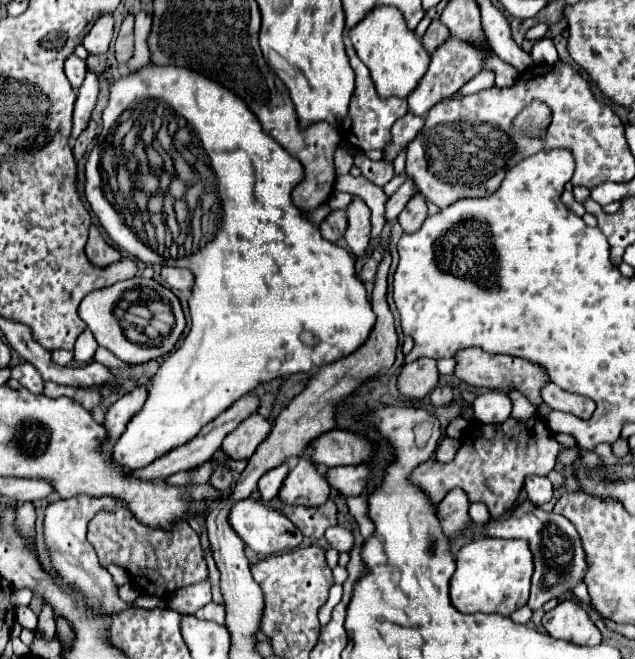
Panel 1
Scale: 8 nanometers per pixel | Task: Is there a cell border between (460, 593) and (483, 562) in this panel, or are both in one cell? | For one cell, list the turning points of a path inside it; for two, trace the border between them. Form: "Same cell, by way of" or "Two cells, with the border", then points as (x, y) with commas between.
Same cell, by way of (466, 577)

